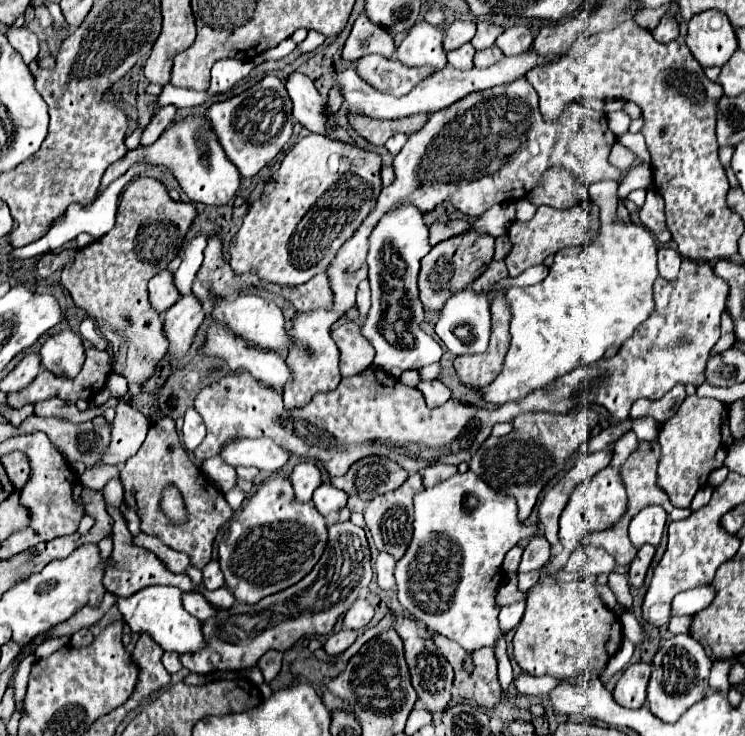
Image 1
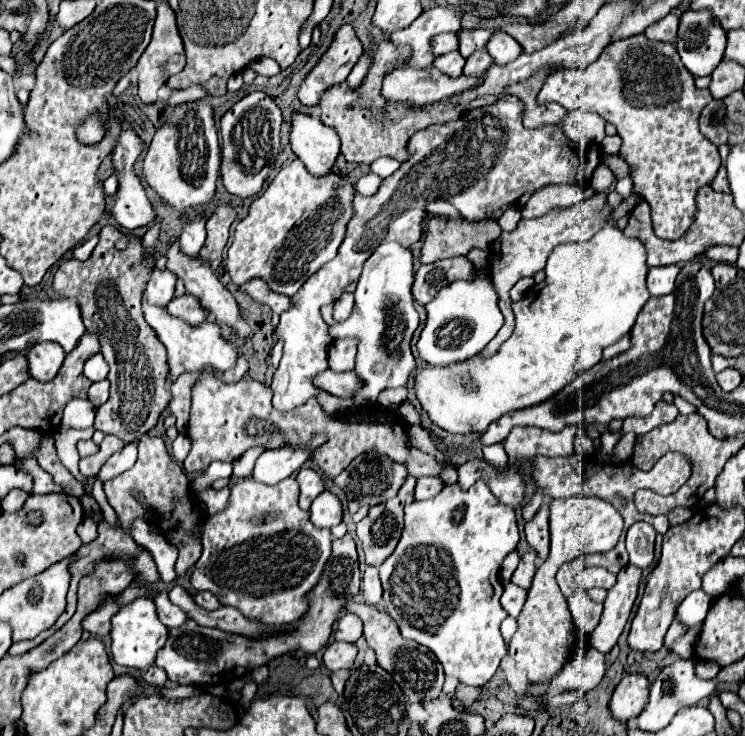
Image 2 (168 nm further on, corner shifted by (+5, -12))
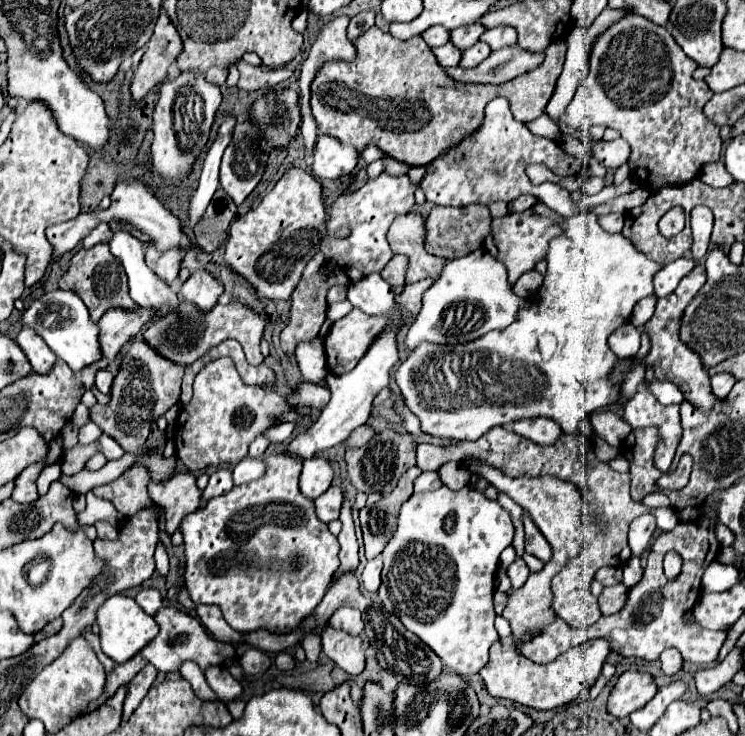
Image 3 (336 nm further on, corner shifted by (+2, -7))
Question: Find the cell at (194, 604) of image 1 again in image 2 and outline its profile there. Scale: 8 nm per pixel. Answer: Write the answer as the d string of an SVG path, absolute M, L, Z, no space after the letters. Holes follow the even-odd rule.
M164 590L154 598L154 602L156 602L156 610L158 610L160 620L162 620L168 628L180 628L180 626L188 620L186 612L180 610L178 606L174 606L174 604L168 600L168 596L166 596Z

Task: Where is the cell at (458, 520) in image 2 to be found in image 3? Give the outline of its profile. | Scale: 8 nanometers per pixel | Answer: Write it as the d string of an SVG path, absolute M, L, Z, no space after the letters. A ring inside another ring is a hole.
M443 485L437 491L413 493L401 505L397 531L381 553L383 573L377 595L381 595L379 599L385 611L397 615L409 631L413 631L427 647L431 647L433 653L437 653L445 667L463 677L479 673L479 669L487 663L491 643L499 639L493 627L493 581L499 567L499 555L505 547L511 545L511 539L511 517L497 501L483 499L483 493L471 485L459 491L451 491Z

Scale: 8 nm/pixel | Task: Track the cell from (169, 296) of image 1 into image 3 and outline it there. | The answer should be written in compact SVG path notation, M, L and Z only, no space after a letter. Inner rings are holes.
M149 241L147 249L145 249L145 263L149 269L155 271L155 275L159 275L165 283L173 283L179 275L179 265L185 257L183 249L169 249L169 251L157 251L153 241Z

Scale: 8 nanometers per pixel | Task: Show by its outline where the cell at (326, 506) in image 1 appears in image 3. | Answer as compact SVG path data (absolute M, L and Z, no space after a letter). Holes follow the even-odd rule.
M329 487L321 497L315 499L317 517L323 523L329 523L333 519L339 519L341 503L343 503L343 491L341 491L341 487Z

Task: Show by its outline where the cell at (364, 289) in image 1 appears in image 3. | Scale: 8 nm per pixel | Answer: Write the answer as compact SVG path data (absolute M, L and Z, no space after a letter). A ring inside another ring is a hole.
M347 299L341 301L341 303L329 303L329 307L327 307L327 319L337 321L337 319L345 317L351 309L353 309L353 307L351 307L351 303L349 303Z

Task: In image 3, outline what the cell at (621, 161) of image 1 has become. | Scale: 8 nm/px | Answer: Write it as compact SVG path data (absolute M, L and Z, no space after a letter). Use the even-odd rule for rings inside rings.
M589 177L589 179L585 181L585 185L583 185L583 191L585 191L585 195L589 197L589 195L599 193L599 191L603 189L603 185L605 185L605 179L599 179L599 177Z

